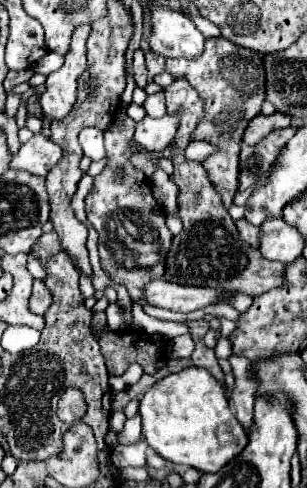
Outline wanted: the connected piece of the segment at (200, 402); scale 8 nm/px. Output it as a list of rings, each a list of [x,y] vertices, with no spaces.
[[[184,368],[158,380],[144,394],[138,414],[146,442],[164,460],[196,468],[198,472],[218,472],[248,444],[244,426],[230,410],[226,388],[204,368]]]

